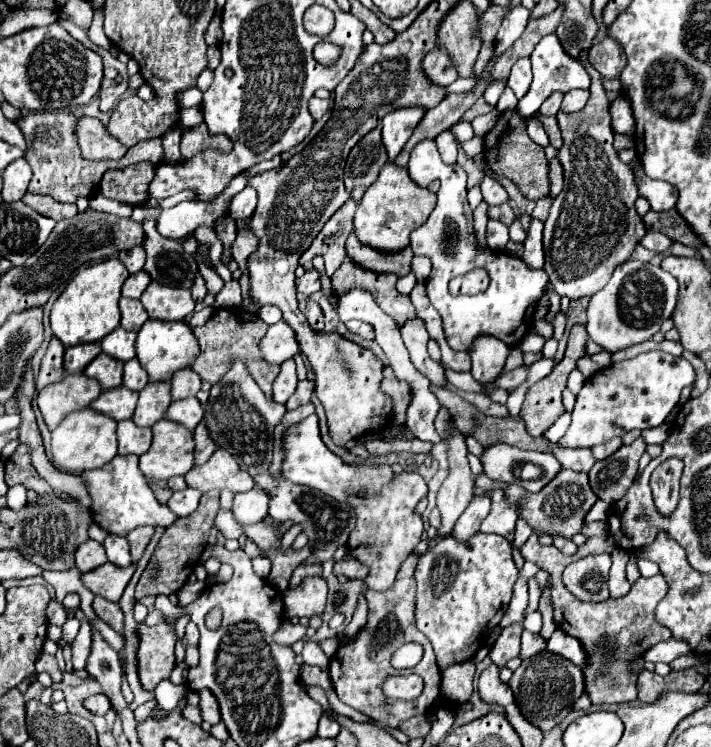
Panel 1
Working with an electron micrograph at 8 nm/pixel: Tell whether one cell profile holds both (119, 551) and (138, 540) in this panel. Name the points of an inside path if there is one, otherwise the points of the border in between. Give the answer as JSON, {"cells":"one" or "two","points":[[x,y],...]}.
{"cells":"two","points":[[126,536],[126,539],[128,540],[130,546],[130,555],[132,556],[133,562]]}

